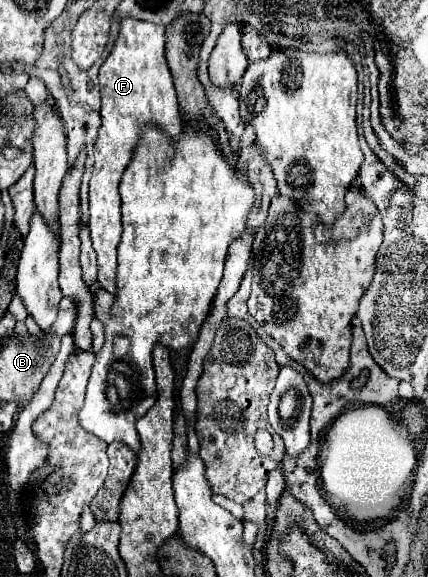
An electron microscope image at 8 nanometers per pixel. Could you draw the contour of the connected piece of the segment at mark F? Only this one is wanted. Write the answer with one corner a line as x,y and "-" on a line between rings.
133,16
121,18
119,26
113,50
99,68
101,128
95,142
95,166
89,182
89,230
93,250
97,252
97,282
111,294
117,290
117,244
121,238
121,198
117,188
139,140
139,132
147,122
161,126
161,130
173,138
181,132
179,102
165,60
165,28

